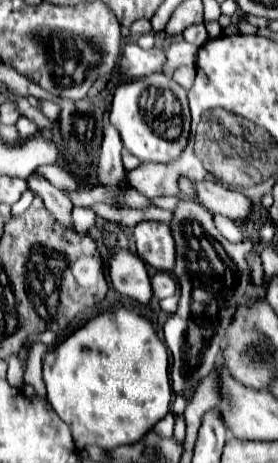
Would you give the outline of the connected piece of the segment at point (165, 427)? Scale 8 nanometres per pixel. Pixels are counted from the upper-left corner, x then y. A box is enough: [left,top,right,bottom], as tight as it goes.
[155,412,174,438]

